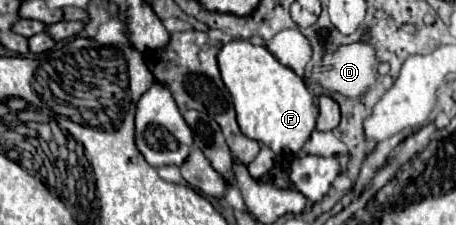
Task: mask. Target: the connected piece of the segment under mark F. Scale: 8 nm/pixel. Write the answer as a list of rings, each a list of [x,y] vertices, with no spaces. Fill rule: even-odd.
[[[246,40],[224,44],[218,52],[218,66],[222,80],[230,90],[240,130],[248,138],[270,146],[278,156],[300,152],[318,118],[318,106],[314,104],[314,96],[308,92],[304,80],[296,76],[294,70],[280,64],[266,46],[256,46]]]

